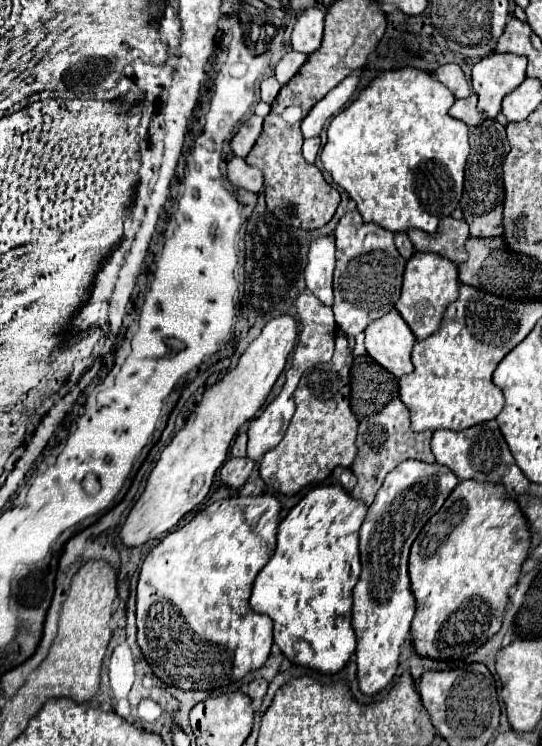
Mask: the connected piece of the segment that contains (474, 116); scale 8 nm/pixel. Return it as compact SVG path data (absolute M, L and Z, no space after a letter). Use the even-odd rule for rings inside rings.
M476 94L456 100L450 108L450 116L456 120L462 120L468 126L478 126L482 122L482 114L478 114L478 108L476 108Z

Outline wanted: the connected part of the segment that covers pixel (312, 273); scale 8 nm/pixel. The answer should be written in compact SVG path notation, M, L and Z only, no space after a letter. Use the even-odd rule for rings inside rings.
M324 236L312 242L306 266L308 290L326 306L334 304L332 272L334 272L334 236Z

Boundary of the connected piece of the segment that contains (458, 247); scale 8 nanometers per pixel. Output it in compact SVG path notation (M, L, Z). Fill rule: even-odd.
M452 216L444 218L434 234L426 234L422 230L408 230L408 238L412 240L418 252L436 252L454 264L466 262L468 254L464 250L464 242L470 238L468 224L464 220L454 220Z

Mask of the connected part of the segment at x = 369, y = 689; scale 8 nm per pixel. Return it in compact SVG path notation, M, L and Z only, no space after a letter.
M406 460L398 464L380 486L360 528L362 574L354 588L352 628L356 632L356 674L360 692L374 696L384 690L396 676L398 656L404 648L414 618L416 602L410 594L408 552L422 526L438 512L450 496L458 478L440 464Z

